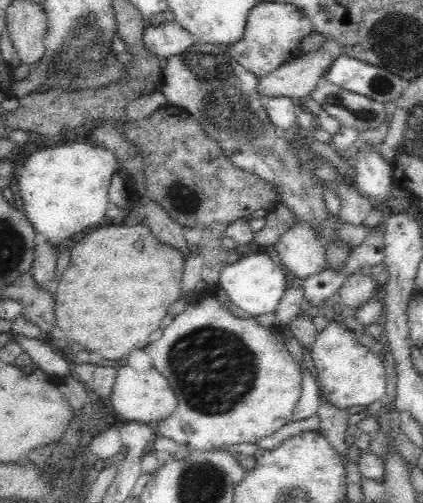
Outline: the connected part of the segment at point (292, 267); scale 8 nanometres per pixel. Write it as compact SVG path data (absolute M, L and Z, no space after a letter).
M295 224L279 238L275 250L291 280L297 282L328 268L326 246L313 228Z

